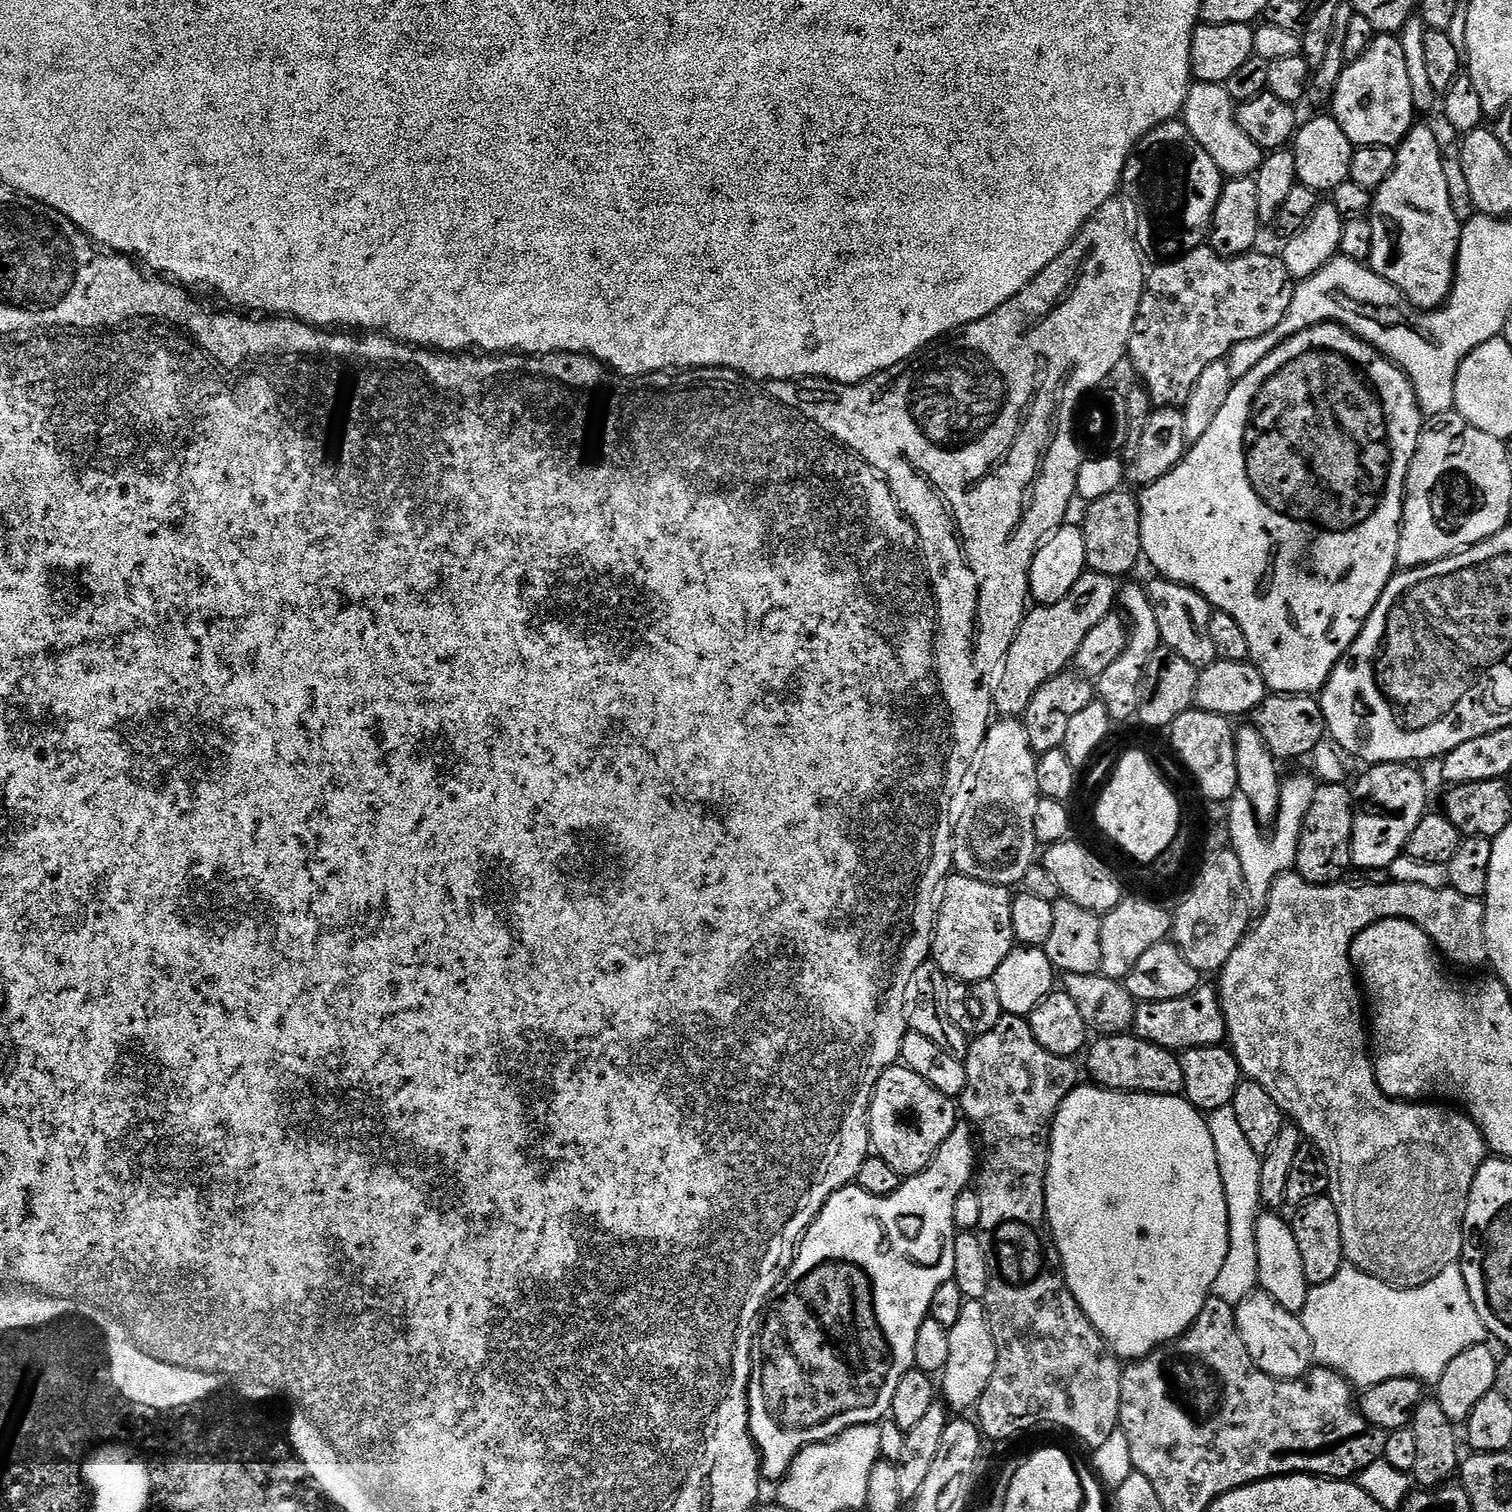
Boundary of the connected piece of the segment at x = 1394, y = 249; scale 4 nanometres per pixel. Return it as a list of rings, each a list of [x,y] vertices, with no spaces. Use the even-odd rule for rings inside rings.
[[[1417,123],[1396,148],[1394,174],[1390,174],[1390,178],[1386,178],[1386,182],[1382,182],[1382,186],[1376,189],[1370,209],[1374,230],[1374,250],[1370,261],[1372,271],[1394,285],[1415,308],[1421,310],[1442,308],[1448,295],[1452,293],[1452,284],[1456,280],[1456,255],[1460,252],[1462,222],[1454,214],[1454,206],[1450,206],[1444,153],[1445,149],[1440,148],[1435,130]]]

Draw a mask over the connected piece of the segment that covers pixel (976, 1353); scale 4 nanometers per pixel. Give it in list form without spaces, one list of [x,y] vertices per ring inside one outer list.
[[[965,1300],[962,1306],[962,1315],[954,1326],[948,1329],[950,1334],[950,1358],[946,1362],[942,1373],[944,1379],[943,1403],[953,1413],[968,1414],[980,1403],[982,1394],[990,1386],[990,1378],[994,1378],[996,1369],[996,1347],[994,1334],[990,1330],[988,1312],[979,1300]]]

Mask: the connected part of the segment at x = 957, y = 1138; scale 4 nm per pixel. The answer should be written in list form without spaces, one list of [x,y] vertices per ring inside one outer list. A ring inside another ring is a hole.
[[[967,1122],[957,1123],[956,1129],[942,1142],[936,1157],[928,1163],[923,1172],[909,1176],[901,1183],[897,1192],[888,1196],[875,1196],[859,1186],[849,1186],[835,1192],[822,1206],[816,1221],[808,1228],[799,1248],[796,1259],[788,1267],[788,1273],[778,1282],[772,1291],[770,1307],[762,1320],[758,1332],[758,1359],[752,1366],[752,1381],[748,1383],[748,1413],[750,1414],[750,1430],[756,1450],[760,1453],[760,1466],[765,1477],[772,1482],[779,1482],[789,1474],[799,1452],[812,1444],[826,1443],[835,1439],[843,1431],[863,1424],[877,1424],[892,1411],[894,1394],[906,1374],[914,1366],[914,1344],[918,1342],[918,1330],[924,1320],[930,1316],[930,1302],[934,1302],[934,1290],[942,1286],[942,1282],[952,1279],[954,1274],[954,1242],[958,1229],[954,1222],[954,1202],[958,1202],[958,1194],[969,1191],[978,1172],[978,1140],[974,1129]]]

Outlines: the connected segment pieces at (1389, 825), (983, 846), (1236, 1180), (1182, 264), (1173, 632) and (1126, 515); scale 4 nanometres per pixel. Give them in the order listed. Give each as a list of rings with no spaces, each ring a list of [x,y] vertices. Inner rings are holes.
[[[1373,764],[1368,773],[1354,784],[1354,830],[1352,863],[1357,869],[1389,868],[1394,858],[1405,855],[1414,826],[1426,814],[1430,789],[1415,767],[1402,764]]]
[[[996,718],[988,725],[988,733],[980,748],[978,767],[974,772],[976,785],[972,788],[972,801],[964,813],[954,820],[952,838],[952,863],[961,876],[978,878],[978,882],[990,882],[1005,886],[1019,885],[1026,878],[1032,865],[1038,860],[1038,841],[1034,834],[1034,814],[1042,799],[1036,769],[1038,754],[1032,748],[1028,728],[1020,718]]]
[[[1229,1106],[1214,1110],[1208,1117],[1210,1138],[1214,1138],[1214,1154],[1218,1154],[1218,1170],[1222,1174],[1222,1190],[1226,1190],[1226,1210],[1230,1222],[1230,1242],[1226,1262],[1212,1287],[1212,1295],[1230,1302],[1233,1306],[1250,1298],[1260,1288],[1258,1278],[1258,1238],[1256,1227],[1262,1215],[1260,1183],[1262,1182],[1261,1157],[1250,1147],[1250,1141],[1238,1122],[1238,1114]]]
[[[1201,246],[1175,260],[1157,263],[1157,268],[1147,273],[1144,297],[1128,343],[1127,359],[1130,364],[1132,360],[1133,370],[1140,375],[1139,383],[1147,389],[1153,405],[1171,408],[1187,404],[1206,366],[1224,360],[1234,346],[1270,334],[1270,330],[1286,318],[1296,284],[1279,255],[1267,256],[1260,251],[1226,257],[1218,255],[1210,246]]]
[[[1156,578],[1146,589],[1148,602],[1153,604],[1154,615],[1158,618],[1161,645],[1169,652],[1182,654],[1182,658],[1196,668],[1209,668],[1218,658],[1214,638],[1210,636],[1210,620],[1214,611],[1211,602],[1201,592],[1195,592],[1184,584],[1175,584],[1173,580]]]
[[[1109,490],[1105,497],[1091,501],[1082,521],[1088,568],[1100,576],[1124,576],[1135,570],[1144,555],[1140,501],[1133,493],[1131,496],[1128,492],[1116,491]]]

